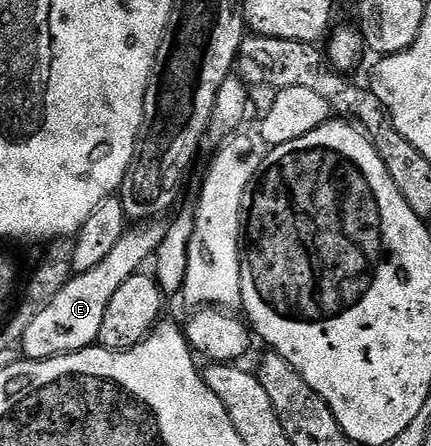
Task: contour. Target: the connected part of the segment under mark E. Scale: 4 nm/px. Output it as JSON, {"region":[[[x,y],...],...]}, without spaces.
{"region":[[[141,222],[136,226],[130,227],[123,238],[119,238],[115,250],[99,262],[99,266],[93,267],[92,270],[76,273],[35,314],[31,321],[31,326],[23,333],[23,338],[19,345],[19,352],[27,360],[50,360],[56,356],[66,356],[72,352],[81,352],[85,348],[94,347],[99,338],[99,326],[103,326],[103,314],[107,314],[107,302],[111,302],[115,290],[127,282],[127,278],[138,275],[142,271],[141,263],[148,261],[154,255],[163,242],[165,233],[165,224],[153,224],[157,222]]]}

